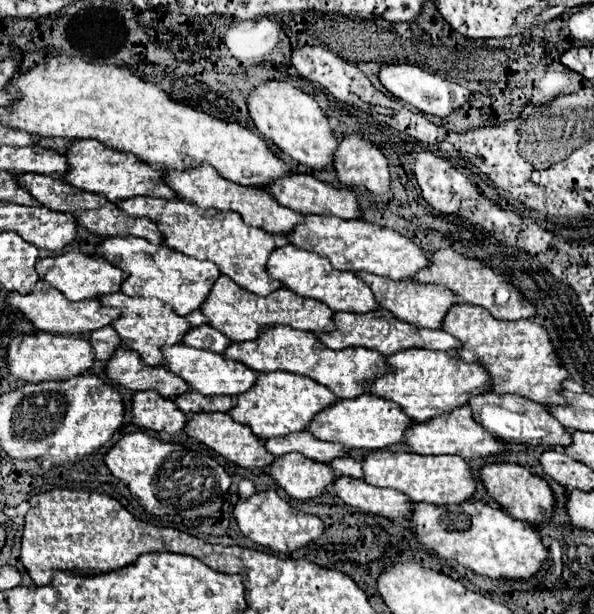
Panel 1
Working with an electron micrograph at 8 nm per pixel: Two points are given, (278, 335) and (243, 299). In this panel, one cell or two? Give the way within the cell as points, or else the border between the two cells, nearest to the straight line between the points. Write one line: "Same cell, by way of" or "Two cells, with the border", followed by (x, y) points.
Two cells, with the border (234, 343), (256, 340), (264, 329), (274, 325), (291, 326), (291, 328), (296, 328), (297, 330), (306, 330), (317, 334)

